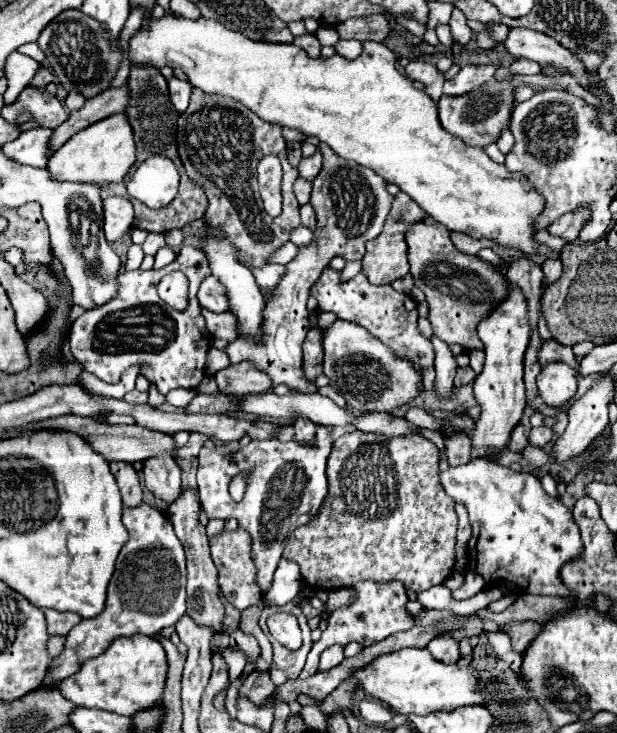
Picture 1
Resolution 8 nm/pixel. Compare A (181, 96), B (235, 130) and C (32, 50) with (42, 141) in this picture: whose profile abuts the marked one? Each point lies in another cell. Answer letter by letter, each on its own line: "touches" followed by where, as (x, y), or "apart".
A: apart
B: apart
C: apart

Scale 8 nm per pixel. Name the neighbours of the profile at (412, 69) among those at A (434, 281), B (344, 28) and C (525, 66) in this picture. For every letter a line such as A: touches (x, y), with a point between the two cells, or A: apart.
A: apart
B: apart
C: apart

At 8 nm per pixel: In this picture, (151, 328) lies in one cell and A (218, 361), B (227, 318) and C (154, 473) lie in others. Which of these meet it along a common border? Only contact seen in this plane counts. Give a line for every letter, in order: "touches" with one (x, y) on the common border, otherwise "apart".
A: touches (206, 359)
B: touches (205, 324)
C: apart

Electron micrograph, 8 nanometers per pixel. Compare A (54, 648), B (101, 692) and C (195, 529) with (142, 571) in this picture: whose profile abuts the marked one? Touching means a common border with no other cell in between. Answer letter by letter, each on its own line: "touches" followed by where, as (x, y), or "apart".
A: touches (61, 649)
B: touches (102, 652)
C: touches (180, 543)

